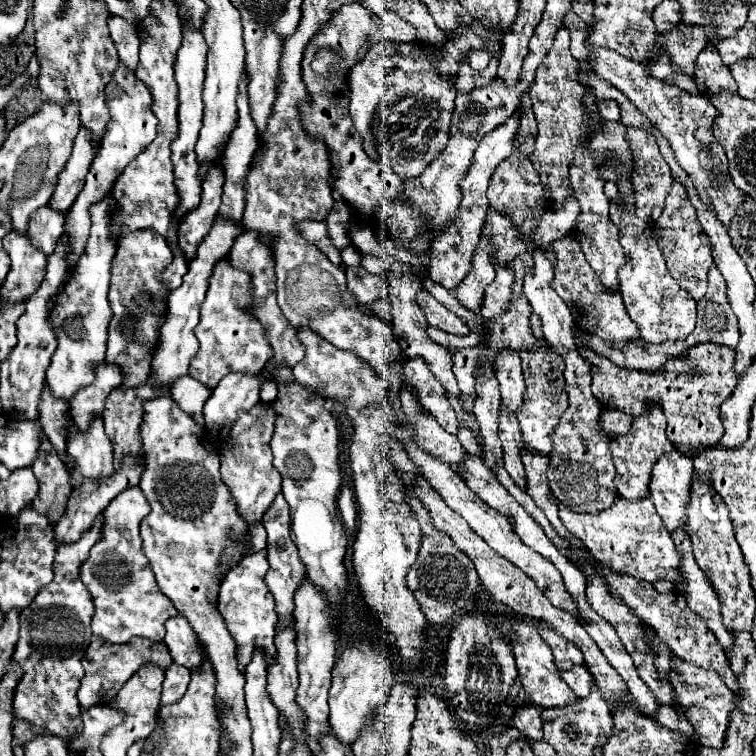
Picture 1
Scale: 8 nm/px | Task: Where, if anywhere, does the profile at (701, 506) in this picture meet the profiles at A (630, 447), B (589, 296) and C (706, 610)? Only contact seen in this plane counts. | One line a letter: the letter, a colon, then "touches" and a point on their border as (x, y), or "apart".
A: apart
B: apart
C: touches (708, 579)

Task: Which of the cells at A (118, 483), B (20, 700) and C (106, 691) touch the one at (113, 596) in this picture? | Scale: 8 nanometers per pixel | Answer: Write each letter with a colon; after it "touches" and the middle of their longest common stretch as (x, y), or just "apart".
A: touches (116, 496)
B: touches (82, 581)
C: touches (127, 641)

